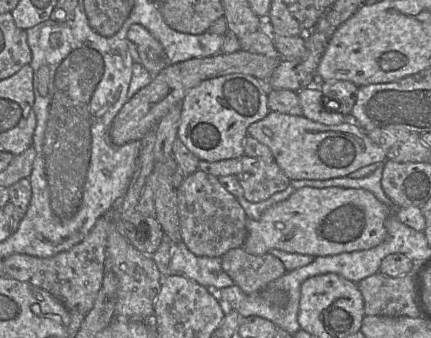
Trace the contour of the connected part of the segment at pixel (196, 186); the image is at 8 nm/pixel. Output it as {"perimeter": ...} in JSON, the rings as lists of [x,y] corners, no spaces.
{"perimeter":[[[199,170],[184,177],[178,188],[177,205],[181,240],[195,255],[221,257],[227,251],[243,246],[247,236],[248,218],[237,198],[219,183],[217,177]]]}

